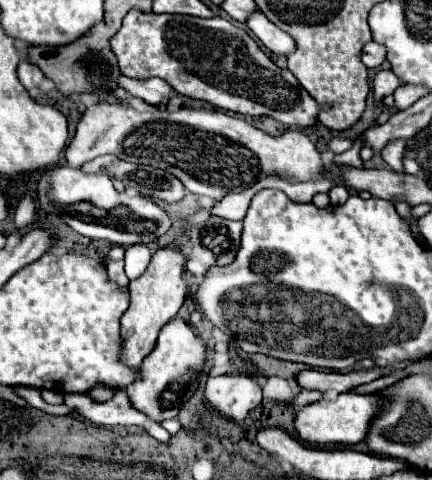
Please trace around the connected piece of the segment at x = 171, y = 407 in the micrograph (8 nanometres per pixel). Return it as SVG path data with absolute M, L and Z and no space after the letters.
M182 319L168 321L160 331L154 351L140 365L140 379L126 387L132 407L156 423L162 423L164 419L174 419L182 403L196 391L200 383L198 373L202 371L202 365L204 343L200 341L200 337L192 331L192 327L186 321Z

